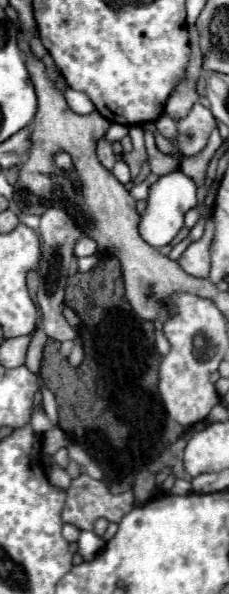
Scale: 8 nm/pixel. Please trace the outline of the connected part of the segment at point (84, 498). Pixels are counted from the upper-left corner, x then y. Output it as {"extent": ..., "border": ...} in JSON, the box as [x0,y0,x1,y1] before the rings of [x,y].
{"extent":[62,473,132,529],"border":[[[82,473],[72,481],[68,489],[62,517],[66,523],[76,525],[78,529],[92,529],[96,519],[104,517],[108,521],[118,523],[130,509],[132,491],[114,497],[102,481],[96,481],[90,475]]]}

